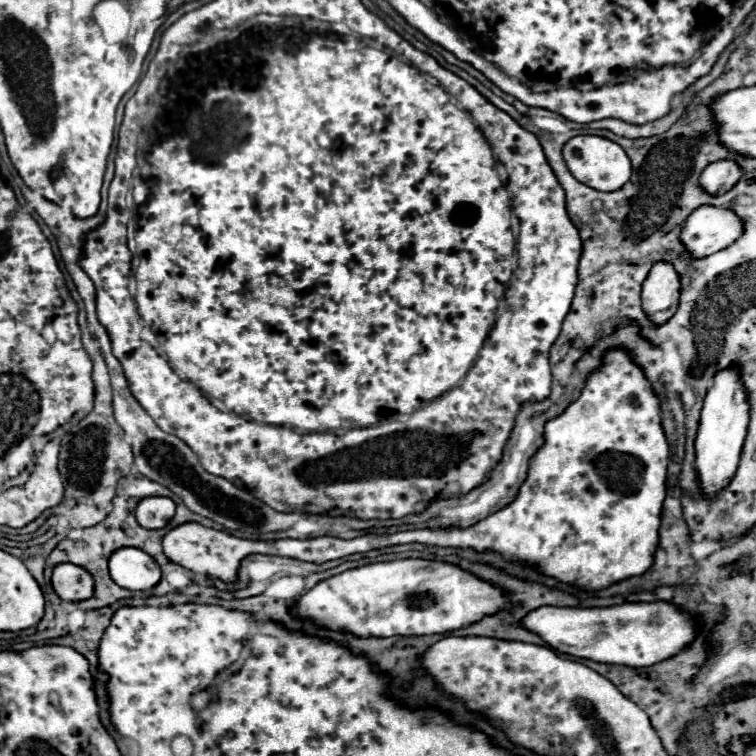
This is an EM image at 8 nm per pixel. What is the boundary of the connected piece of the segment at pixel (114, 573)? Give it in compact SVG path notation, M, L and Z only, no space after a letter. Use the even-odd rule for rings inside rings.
M118 548L108 568L112 580L126 590L148 590L160 580L160 566L140 548Z

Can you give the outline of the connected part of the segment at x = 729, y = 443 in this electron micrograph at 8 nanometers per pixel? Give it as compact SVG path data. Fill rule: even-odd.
M732 364L730 368L722 368L722 372L716 372L714 384L706 394L700 428L696 436L696 470L700 484L704 488L706 496L718 494L724 486L728 486L730 478L734 476L742 452L742 444L746 438L750 422L750 400L746 386L742 384L742 368L738 364Z

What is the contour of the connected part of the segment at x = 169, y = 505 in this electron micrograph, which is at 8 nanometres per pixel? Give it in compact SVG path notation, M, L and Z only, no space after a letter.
M146 496L146 500L138 502L136 520L142 528L158 530L168 524L168 520L174 516L174 512L176 512L176 504L170 498Z

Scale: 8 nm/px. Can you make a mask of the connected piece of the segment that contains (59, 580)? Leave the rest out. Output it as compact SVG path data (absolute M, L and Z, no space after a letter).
M58 564L52 572L52 588L62 600L80 602L92 596L94 580L82 566Z

